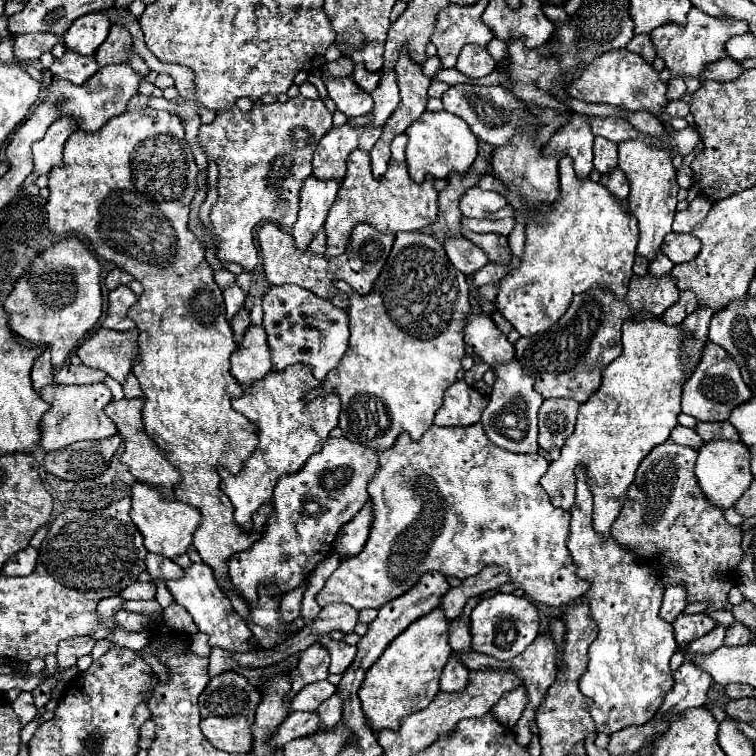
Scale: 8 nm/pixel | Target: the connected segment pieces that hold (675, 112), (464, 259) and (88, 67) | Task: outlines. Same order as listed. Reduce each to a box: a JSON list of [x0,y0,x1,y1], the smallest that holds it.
[[664,99,690,117],[444,235,488,275],[50,51,98,85]]

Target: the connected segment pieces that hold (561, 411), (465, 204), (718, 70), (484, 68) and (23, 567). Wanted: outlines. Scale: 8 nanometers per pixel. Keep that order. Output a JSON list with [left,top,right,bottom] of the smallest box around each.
[[538,399,580,451],[460,187,506,219],[704,57,744,81],[456,45,496,79],[2,547,38,575]]

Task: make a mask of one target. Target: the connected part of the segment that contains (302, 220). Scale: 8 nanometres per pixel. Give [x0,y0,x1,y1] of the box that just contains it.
[292,175,340,249]

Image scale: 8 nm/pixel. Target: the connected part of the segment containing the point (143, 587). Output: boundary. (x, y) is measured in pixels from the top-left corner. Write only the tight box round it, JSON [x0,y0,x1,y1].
[122,581,156,599]

